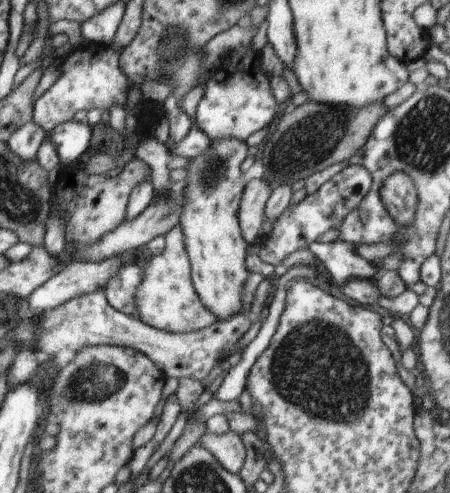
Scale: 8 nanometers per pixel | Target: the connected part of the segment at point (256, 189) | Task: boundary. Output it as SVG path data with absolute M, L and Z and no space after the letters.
M264 178L252 179L244 189L243 204L240 207L240 228L247 241L255 245L267 226L265 206L274 187Z

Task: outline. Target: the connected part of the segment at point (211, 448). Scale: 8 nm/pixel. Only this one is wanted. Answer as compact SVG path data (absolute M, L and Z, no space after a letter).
M208 430L200 437L199 445L205 448L228 472L238 475L246 462L242 436L235 432L218 435Z

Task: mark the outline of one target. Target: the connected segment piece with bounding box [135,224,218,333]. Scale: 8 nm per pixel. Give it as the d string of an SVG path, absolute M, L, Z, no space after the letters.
M179 224L174 225L164 238L164 252L160 256L150 256L142 263L144 276L135 294L139 318L148 326L171 333L206 330L216 324L218 318L200 300L198 290L191 279L191 261L183 228Z

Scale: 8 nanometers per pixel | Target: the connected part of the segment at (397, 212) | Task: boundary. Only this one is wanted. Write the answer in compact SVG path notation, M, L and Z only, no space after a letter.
M396 171L384 182L380 192L383 204L398 224L407 227L414 222L419 202L417 188L407 172Z

